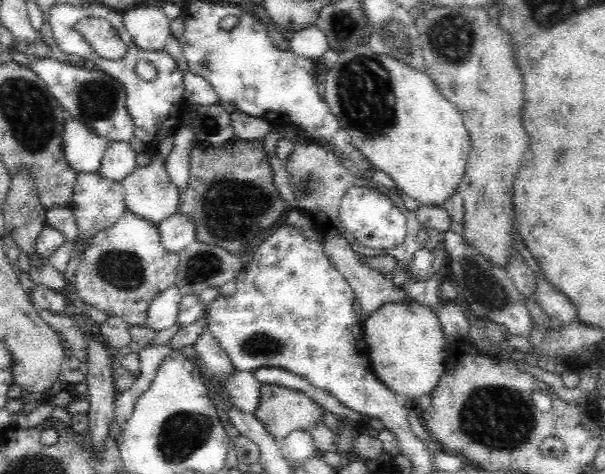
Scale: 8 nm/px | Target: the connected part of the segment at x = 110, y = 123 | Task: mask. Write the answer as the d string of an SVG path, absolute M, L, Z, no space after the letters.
M31 57L30 69L43 79L47 90L75 120L91 128L101 138L110 142L131 140L134 122L126 107L126 90L123 83L97 68L88 70L65 64L52 58Z

